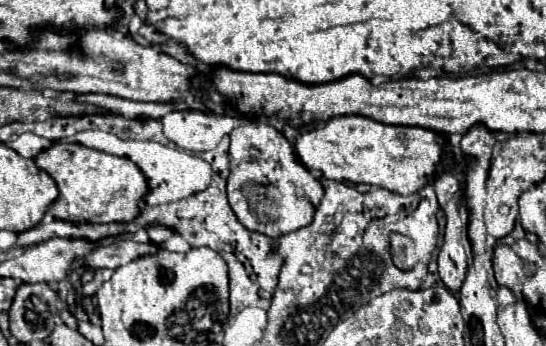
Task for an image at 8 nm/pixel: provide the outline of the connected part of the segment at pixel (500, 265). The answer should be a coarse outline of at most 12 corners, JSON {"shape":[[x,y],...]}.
{"shape":[[510,245],[494,251],[494,277],[514,289],[526,277],[526,263]]}

